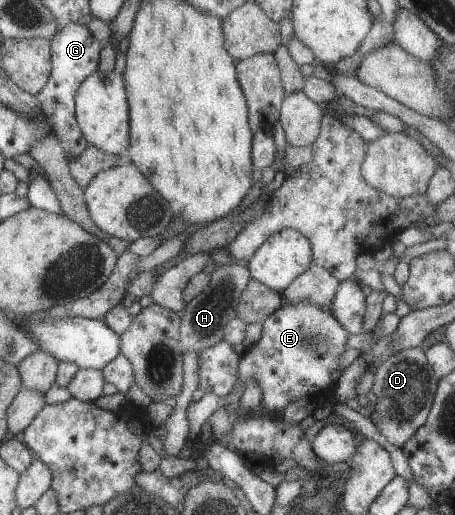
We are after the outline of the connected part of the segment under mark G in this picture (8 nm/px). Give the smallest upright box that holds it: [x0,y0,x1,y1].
[37,23,103,157]

